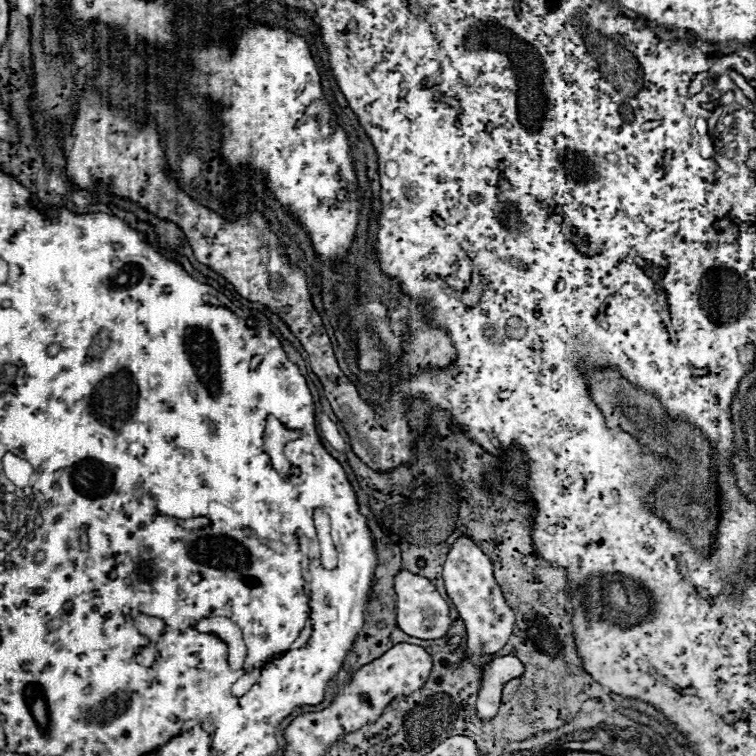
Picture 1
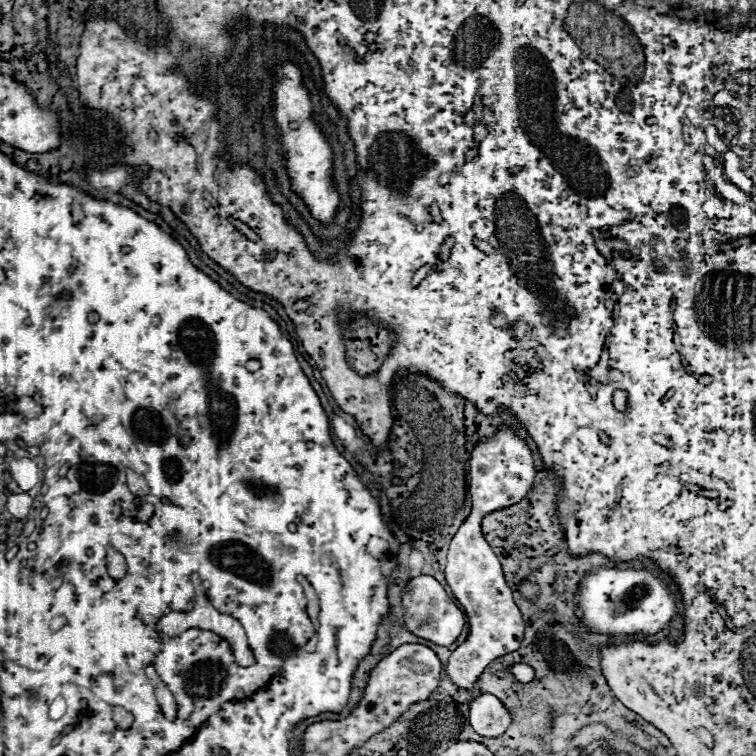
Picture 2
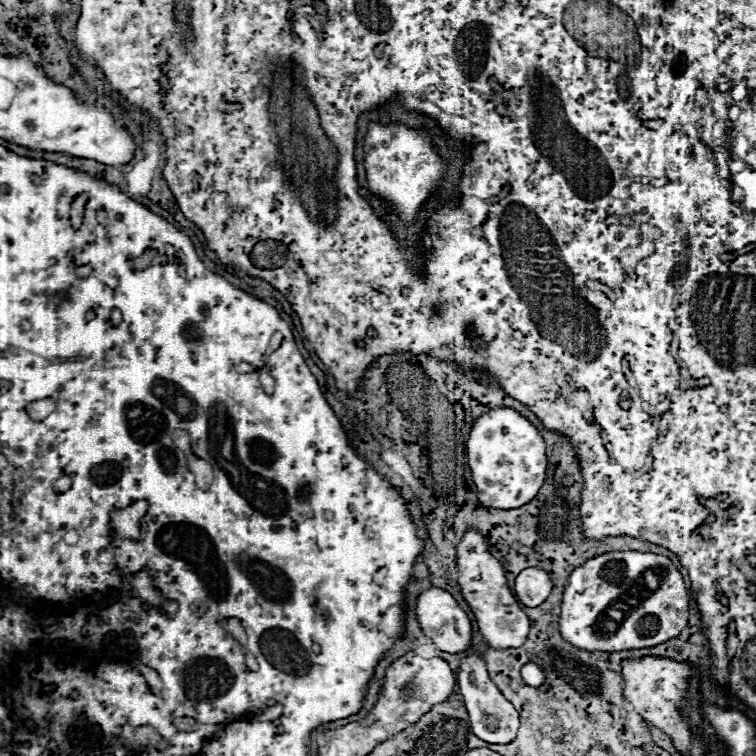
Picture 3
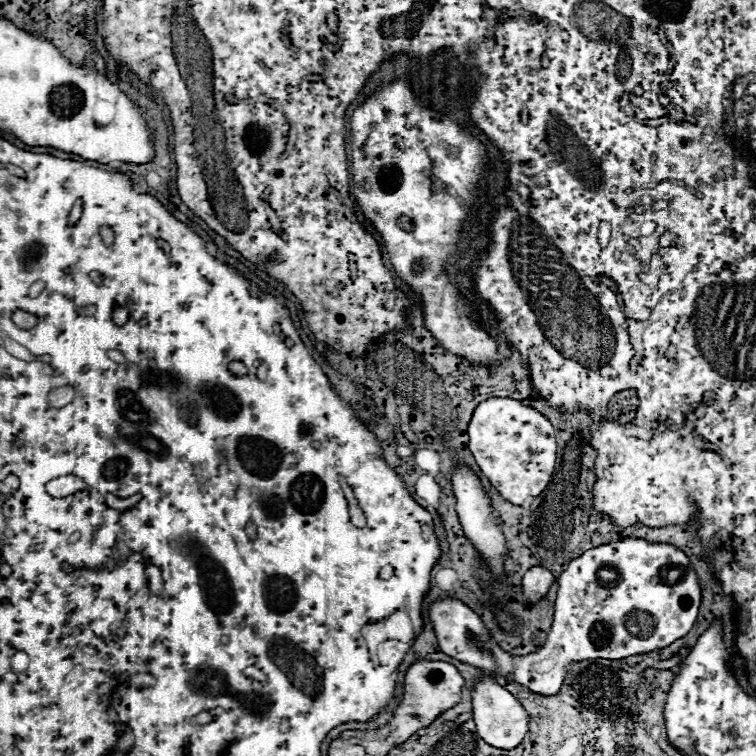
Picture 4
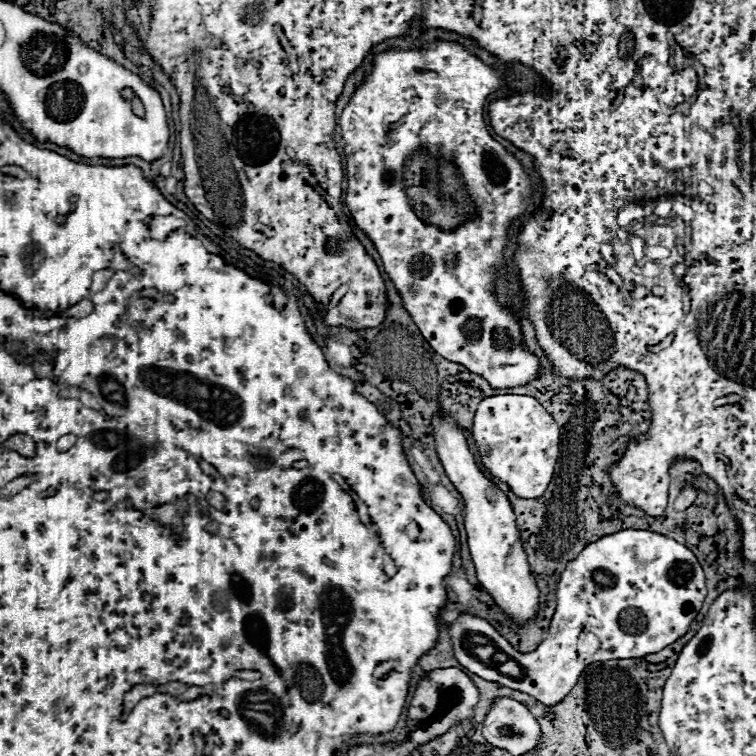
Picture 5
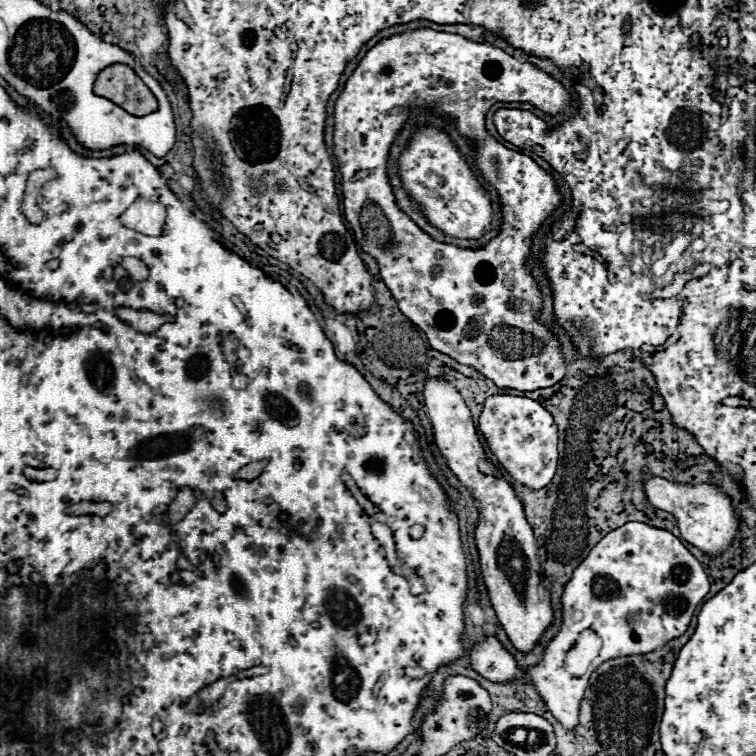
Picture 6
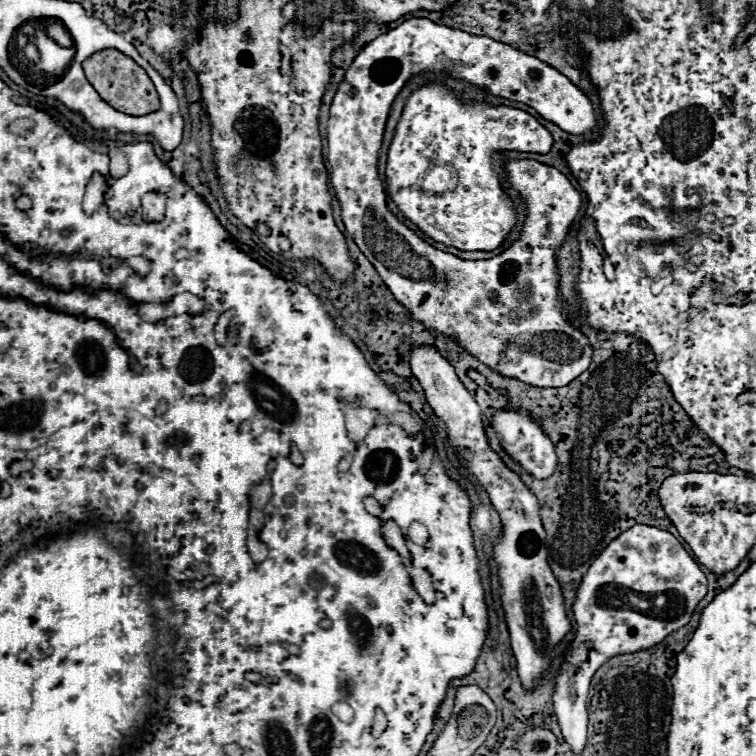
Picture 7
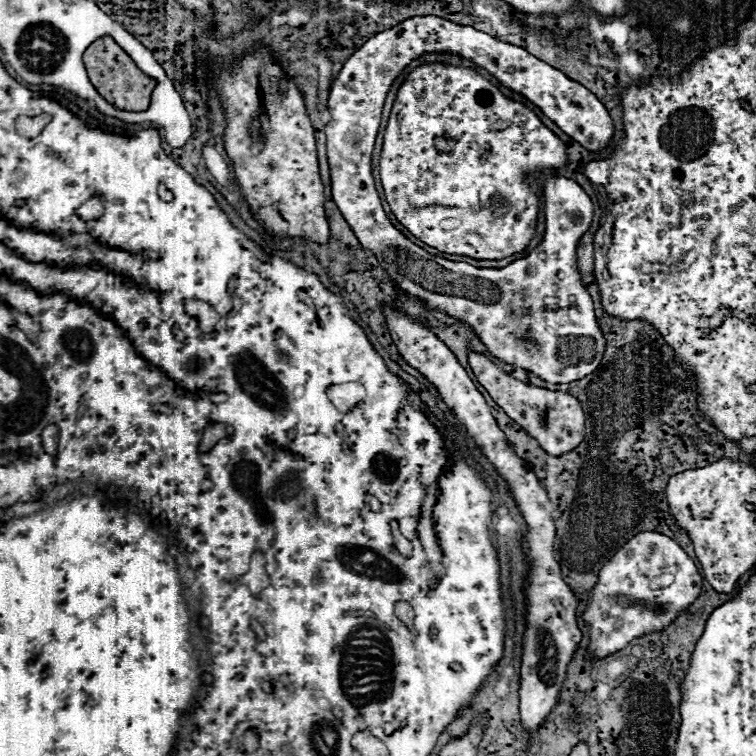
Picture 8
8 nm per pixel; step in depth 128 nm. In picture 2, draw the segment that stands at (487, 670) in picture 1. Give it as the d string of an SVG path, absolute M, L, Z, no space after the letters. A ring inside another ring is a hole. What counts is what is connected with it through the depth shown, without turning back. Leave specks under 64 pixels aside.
M512 664L510 672L514 674L514 678L518 678L520 682L530 682L534 678L534 670L526 664ZM480 694L470 702L469 721L480 736L494 738L510 726L510 712L493 694Z

